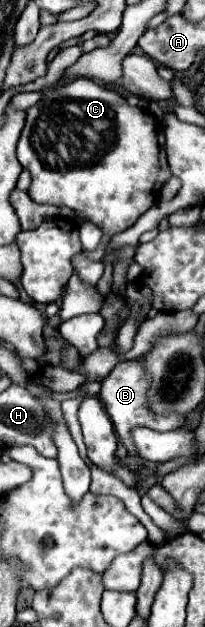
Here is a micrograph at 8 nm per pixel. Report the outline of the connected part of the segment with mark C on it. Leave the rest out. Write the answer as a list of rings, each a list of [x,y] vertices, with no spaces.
[[[75,78],[55,90],[43,94],[43,98],[31,106],[25,118],[17,142],[17,158],[23,168],[31,172],[31,200],[39,204],[67,206],[81,214],[103,232],[103,244],[95,252],[85,252],[85,258],[95,262],[105,256],[105,246],[113,234],[131,228],[141,214],[145,214],[159,198],[159,188],[167,180],[167,160],[163,150],[163,130],[151,112],[131,108],[123,96],[113,90],[101,88],[93,80]]]

